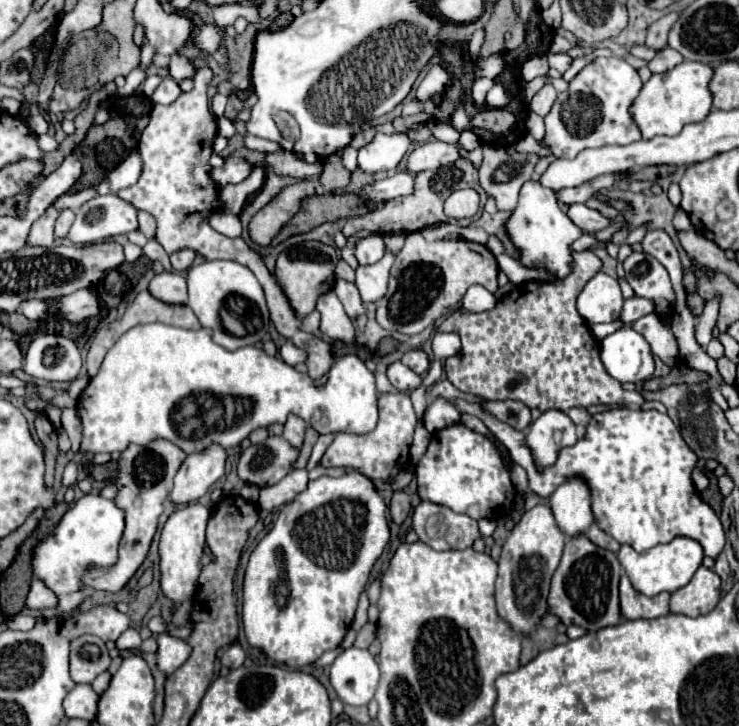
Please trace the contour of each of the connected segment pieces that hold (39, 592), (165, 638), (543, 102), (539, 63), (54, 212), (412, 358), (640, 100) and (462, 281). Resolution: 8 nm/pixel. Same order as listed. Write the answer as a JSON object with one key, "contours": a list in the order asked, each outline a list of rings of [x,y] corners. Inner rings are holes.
{"contours":[[[[33,580],[31,592],[27,596],[27,608],[33,610],[43,610],[43,608],[55,608],[57,604],[57,594],[45,586],[43,580]]],[[[163,632],[157,636],[157,658],[159,658],[159,666],[161,670],[165,670],[167,674],[175,672],[181,664],[185,664],[185,660],[191,656],[191,644],[185,638],[179,636],[171,636],[169,632]]],[[[547,84],[533,96],[533,100],[529,102],[529,108],[539,116],[547,116],[551,112],[551,106],[555,104],[555,98],[557,98],[555,88],[551,84]]],[[[535,56],[535,58],[527,60],[523,64],[521,74],[523,74],[523,80],[527,80],[527,82],[531,82],[537,76],[545,76],[547,74],[547,56]]],[[[49,206],[47,212],[31,226],[27,244],[31,246],[53,246],[53,226],[59,216],[59,210],[55,206]]],[[[411,350],[403,356],[403,362],[417,374],[425,374],[429,370],[429,356],[425,350]]],[[[689,60],[681,62],[679,66],[675,66],[669,72],[653,74],[649,78],[649,82],[643,84],[641,94],[637,96],[635,104],[631,106],[635,122],[641,128],[645,140],[653,138],[653,136],[659,136],[659,134],[675,136],[675,134],[681,134],[683,126],[701,122],[711,110],[713,94],[711,94],[709,84],[711,84],[713,74],[715,72],[709,64],[689,62]]],[[[413,232],[405,238],[405,246],[397,254],[397,260],[391,268],[389,292],[377,302],[377,320],[387,330],[397,330],[401,334],[421,334],[437,320],[449,316],[463,302],[465,292],[471,286],[481,284],[495,294],[497,274],[497,260],[487,246],[459,238],[427,242],[421,232]]]]}

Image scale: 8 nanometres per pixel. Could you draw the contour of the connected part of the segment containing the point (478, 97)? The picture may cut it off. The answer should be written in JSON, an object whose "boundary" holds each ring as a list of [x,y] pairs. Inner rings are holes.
{"boundary":[[[477,78],[472,87],[472,98],[477,106],[485,104],[485,92],[494,86],[494,80],[490,78]]]}

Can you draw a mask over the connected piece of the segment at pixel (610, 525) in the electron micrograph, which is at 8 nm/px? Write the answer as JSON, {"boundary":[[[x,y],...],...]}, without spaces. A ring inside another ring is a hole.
{"boundary":[[[455,400],[455,406],[487,424],[487,428],[505,444],[511,460],[527,470],[529,490],[543,500],[549,500],[555,488],[571,478],[581,478],[587,482],[597,526],[613,536],[619,544],[629,544],[637,552],[643,552],[651,546],[671,542],[671,538],[687,536],[703,546],[705,556],[717,558],[723,552],[723,524],[713,508],[693,488],[691,474],[699,462],[699,456],[683,442],[677,426],[667,414],[631,408],[599,412],[591,418],[583,438],[579,438],[575,446],[559,450],[557,462],[539,470],[529,446],[525,444],[525,432],[499,422],[491,414],[483,412],[477,402]]]}

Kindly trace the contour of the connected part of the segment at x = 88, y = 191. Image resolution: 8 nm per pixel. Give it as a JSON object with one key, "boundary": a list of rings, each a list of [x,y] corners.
{"boundary":[[[85,188],[85,190],[79,190],[79,192],[73,192],[73,194],[63,194],[63,196],[59,196],[57,200],[55,200],[55,206],[59,208],[59,210],[65,210],[65,208],[79,208],[83,202],[87,202],[89,198],[93,198],[93,196],[97,196],[97,190],[95,188]]]}

